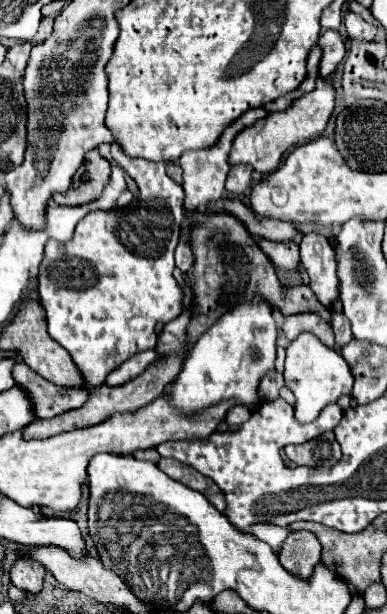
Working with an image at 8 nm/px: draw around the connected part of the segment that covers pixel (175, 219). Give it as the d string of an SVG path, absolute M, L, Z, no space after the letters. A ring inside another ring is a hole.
M148 161L148 173L140 175L140 195L136 201L110 211L92 211L78 223L72 239L64 243L50 239L44 247L38 291L46 311L48 333L70 353L88 387L104 385L108 373L118 369L126 359L156 347L156 325L168 323L182 313L182 287L172 277L172 271L174 249L184 221L184 191L166 175L166 165L160 163L160 169L158 165L154 169L154 163Z

